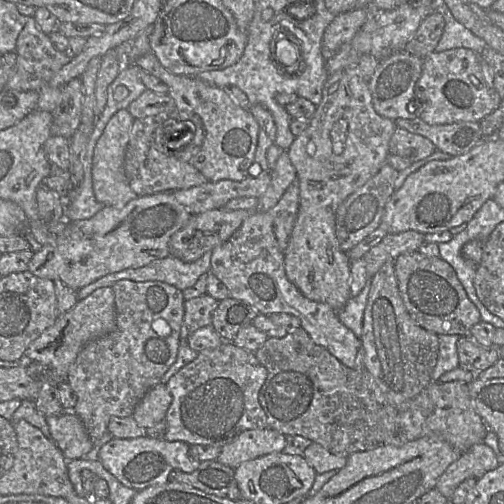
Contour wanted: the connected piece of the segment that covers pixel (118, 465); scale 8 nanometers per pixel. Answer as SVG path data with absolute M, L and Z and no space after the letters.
M143 436L132 439L112 438L99 450L98 460L123 485L137 491L168 482L171 471L194 472L200 461L189 454L190 445L183 441L169 442Z

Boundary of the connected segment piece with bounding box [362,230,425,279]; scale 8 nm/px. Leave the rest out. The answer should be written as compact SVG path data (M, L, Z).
M407 230L384 236L362 257L368 279L372 279L386 262L395 261L400 254L416 251L424 242L424 235L418 231Z

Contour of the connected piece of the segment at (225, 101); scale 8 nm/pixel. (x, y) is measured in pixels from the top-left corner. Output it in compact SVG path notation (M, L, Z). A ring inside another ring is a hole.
M152 52L137 58L134 65L167 85L167 94L173 99L177 111L193 113L202 120L205 128L204 142L190 163L207 181L241 181L248 176L248 169L253 163L257 147L259 126L247 109L241 108L222 87L206 83L196 77L169 72Z

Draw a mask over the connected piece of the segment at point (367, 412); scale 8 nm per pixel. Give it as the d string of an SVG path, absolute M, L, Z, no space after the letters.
M301 326L283 337L268 337L254 353L268 372L259 392L259 402L266 413L268 427L285 436L305 437L334 454L351 455L384 444L398 409L390 405L388 397L383 395L383 390L364 366L350 368L344 365L326 348L316 344Z

